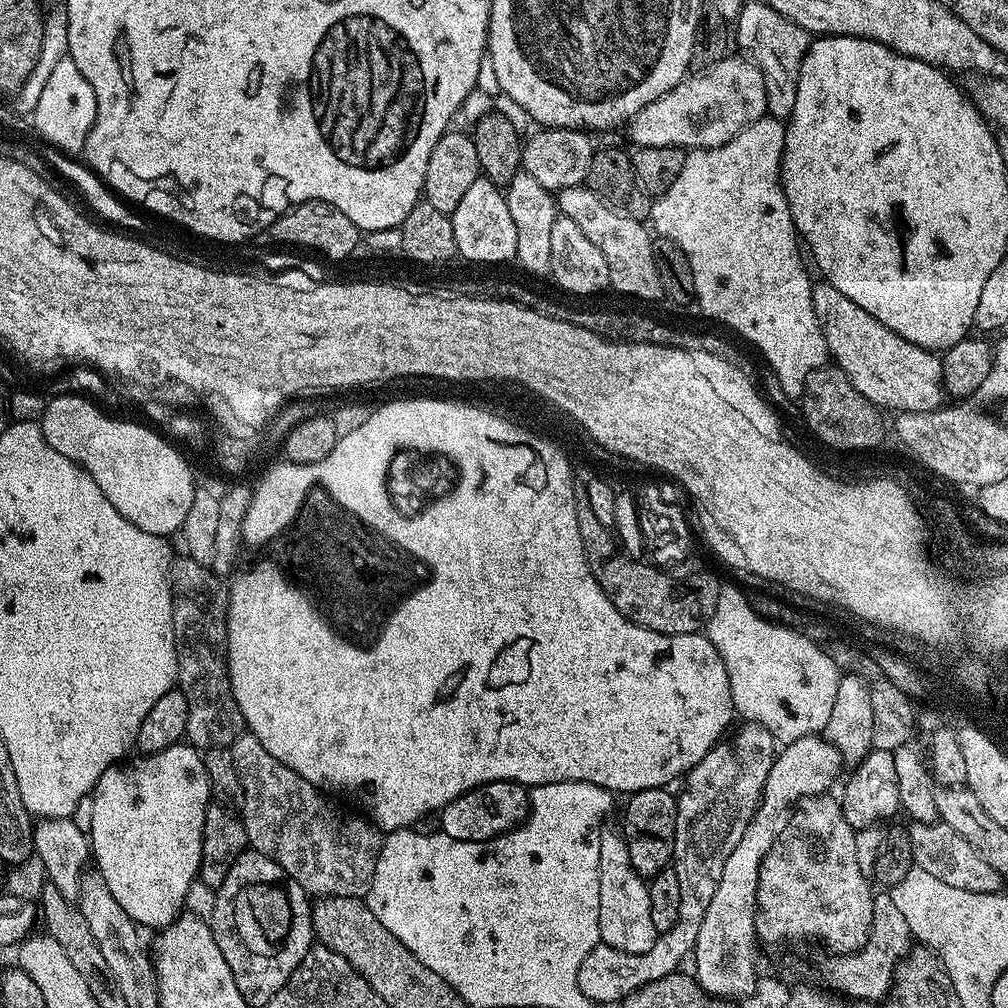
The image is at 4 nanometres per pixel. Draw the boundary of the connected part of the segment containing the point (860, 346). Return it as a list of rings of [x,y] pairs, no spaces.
[[[820,282],[812,289],[814,298],[814,314],[818,314],[818,322],[824,331],[828,355],[834,361],[835,367],[841,368],[850,378],[854,390],[862,394],[877,408],[898,412],[935,412],[945,403],[944,394],[946,387],[944,375],[940,365],[941,357],[935,352],[930,352],[922,346],[914,346],[914,342],[906,342],[890,326],[882,326],[874,314],[866,314],[858,302],[850,302],[842,290],[834,290],[834,286],[827,282]]]

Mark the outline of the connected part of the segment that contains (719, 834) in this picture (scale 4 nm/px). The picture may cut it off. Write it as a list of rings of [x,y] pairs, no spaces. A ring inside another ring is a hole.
[[[744,722],[727,738],[721,739],[713,746],[683,777],[684,789],[678,792],[676,802],[676,841],[672,855],[671,868],[678,874],[678,886],[682,890],[680,899],[680,916],[670,930],[657,935],[654,946],[642,954],[626,954],[622,950],[614,950],[609,944],[599,943],[590,954],[584,956],[582,966],[578,970],[578,986],[587,1000],[593,1005],[612,1004],[624,999],[634,990],[654,982],[658,978],[666,978],[671,972],[681,967],[684,959],[693,955],[698,929],[702,927],[702,918],[706,918],[706,906],[710,906],[710,898],[714,898],[714,890],[718,890],[718,878],[722,878],[722,866],[726,866],[726,858],[734,851],[734,846],[742,842],[742,834],[746,834],[746,826],[750,818],[754,818],[756,808],[760,805],[760,795],[764,792],[766,778],[770,774],[770,766],[778,751],[778,745],[766,726]]]

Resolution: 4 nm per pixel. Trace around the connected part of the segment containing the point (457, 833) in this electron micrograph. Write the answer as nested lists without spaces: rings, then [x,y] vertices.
[[[499,780],[471,788],[440,809],[440,831],[455,840],[493,840],[516,827],[528,815],[529,789],[513,780]]]

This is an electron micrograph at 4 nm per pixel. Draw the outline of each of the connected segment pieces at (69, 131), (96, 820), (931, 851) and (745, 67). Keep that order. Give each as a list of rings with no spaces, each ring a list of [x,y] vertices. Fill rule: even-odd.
[[[65,54],[54,65],[42,94],[38,97],[36,107],[30,112],[30,118],[40,131],[39,138],[45,145],[55,140],[56,147],[65,154],[76,154],[83,149],[86,138],[94,126],[96,117],[96,99],[94,90],[90,90],[90,82],[82,78],[82,70],[74,66],[72,57]]]
[[[181,742],[170,746],[161,752],[147,753],[137,764],[125,763],[123,766],[113,766],[105,770],[98,778],[95,788],[90,793],[90,804],[92,800],[92,828],[90,827],[90,852],[94,857],[94,868],[102,874],[102,878],[106,882],[106,886],[110,890],[110,894],[114,894],[114,902],[118,902],[118,906],[122,906],[122,910],[126,910],[126,914],[130,914],[132,921],[141,929],[156,928],[155,930],[163,930],[168,925],[176,921],[177,916],[185,911],[184,899],[188,896],[188,891],[192,888],[192,883],[197,883],[200,874],[200,859],[202,858],[202,838],[204,837],[204,819],[206,818],[206,810],[210,801],[213,799],[214,793],[212,783],[208,781],[206,774],[206,766],[204,765],[204,757],[193,745],[187,742]]]
[[[912,822],[906,828],[910,838],[910,850],[912,851],[912,863],[917,868],[926,870],[926,874],[934,874],[938,882],[946,882],[946,886],[954,886],[958,890],[970,890],[971,892],[1000,892],[1002,881],[998,870],[990,866],[962,838],[962,834],[954,834],[950,826],[939,822]]]
[[[725,58],[708,72],[689,75],[662,98],[650,102],[627,121],[628,136],[636,148],[646,146],[675,146],[717,148],[730,142],[744,128],[765,119],[768,109],[763,76],[755,63],[747,59]]]

